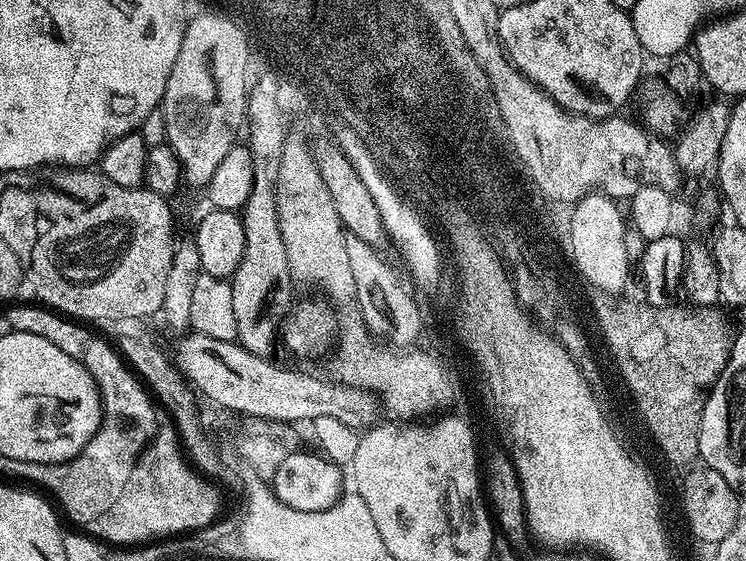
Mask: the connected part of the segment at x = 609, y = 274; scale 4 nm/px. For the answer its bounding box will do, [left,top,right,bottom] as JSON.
[570,194,630,294]

